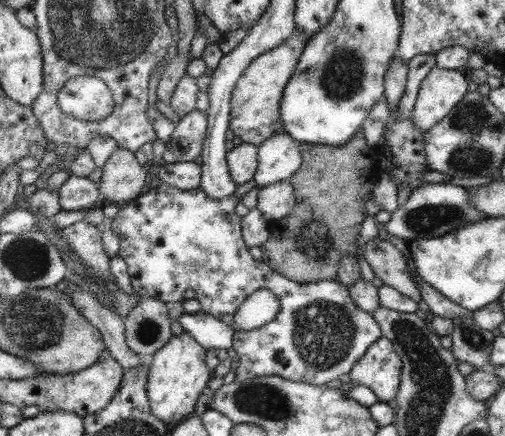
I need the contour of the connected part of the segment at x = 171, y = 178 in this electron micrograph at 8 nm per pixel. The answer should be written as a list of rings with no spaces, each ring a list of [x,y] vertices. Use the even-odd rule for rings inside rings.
[[[196,162],[167,163],[158,170],[161,182],[180,190],[198,189],[201,186],[203,168]]]

